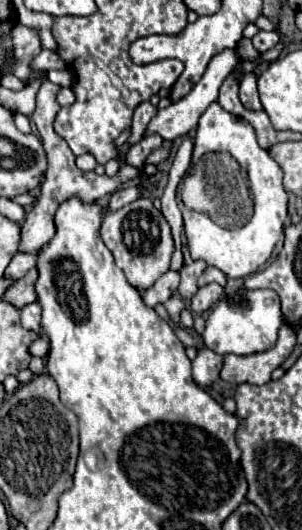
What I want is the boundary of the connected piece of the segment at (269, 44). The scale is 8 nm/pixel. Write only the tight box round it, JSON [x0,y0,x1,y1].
[251,31,279,53]

